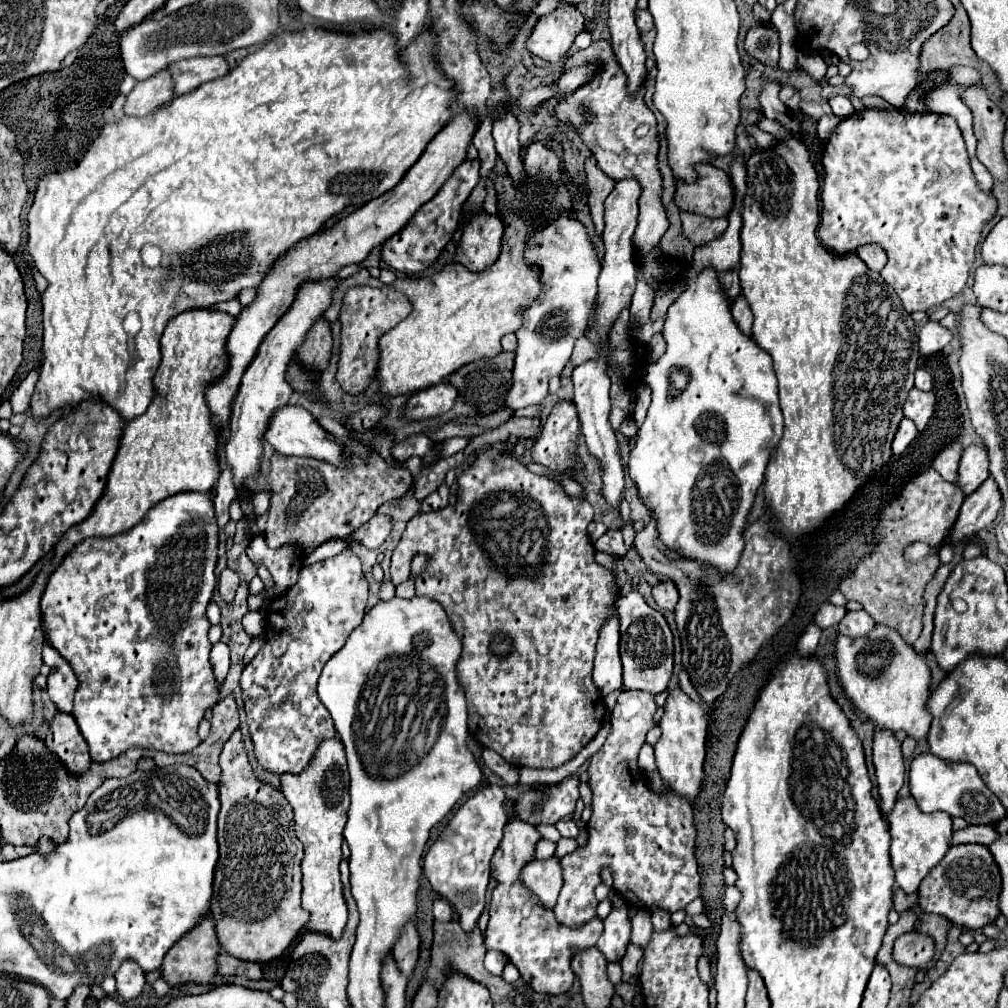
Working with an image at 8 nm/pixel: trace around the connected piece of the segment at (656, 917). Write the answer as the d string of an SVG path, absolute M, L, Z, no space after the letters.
M652 911L652 925L654 925L654 931L668 929L672 925L670 915L666 911Z

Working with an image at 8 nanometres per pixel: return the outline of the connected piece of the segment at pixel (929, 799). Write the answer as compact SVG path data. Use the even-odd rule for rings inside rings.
M922 753L912 759L908 781L910 781L910 793L916 799L922 813L946 811L952 817L966 819L970 825L980 825L980 823L990 825L1006 817L1006 809L1002 807L1000 799L984 785L978 771L970 763L942 761L932 753Z

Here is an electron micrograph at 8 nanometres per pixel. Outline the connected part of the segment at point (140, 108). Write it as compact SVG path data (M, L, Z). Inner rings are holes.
M168 69L160 71L152 79L136 83L136 87L130 91L124 103L126 115L134 115L134 117L148 115L150 111L158 109L160 105L166 105L172 99L172 77L166 71Z

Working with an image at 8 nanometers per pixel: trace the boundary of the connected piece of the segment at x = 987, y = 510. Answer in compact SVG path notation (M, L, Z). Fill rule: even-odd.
M988 477L972 495L968 495L964 499L958 521L954 523L954 527L950 531L948 543L958 541L962 537L976 535L980 529L988 527L996 519L1000 509L1002 509L1000 489L998 489L996 481L992 477Z

